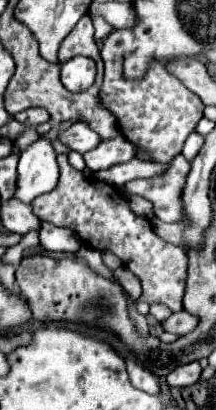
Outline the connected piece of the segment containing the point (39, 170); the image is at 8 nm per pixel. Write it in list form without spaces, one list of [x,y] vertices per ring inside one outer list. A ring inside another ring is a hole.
[[[66,120],[56,124],[48,134],[40,140],[32,142],[24,152],[20,152],[18,162],[18,190],[16,198],[30,204],[36,196],[46,194],[56,188],[58,184],[58,164],[56,164],[56,150],[52,146],[58,136],[68,130],[76,120]]]

